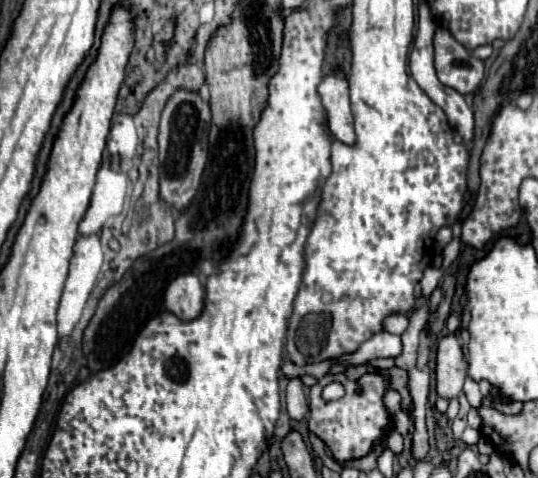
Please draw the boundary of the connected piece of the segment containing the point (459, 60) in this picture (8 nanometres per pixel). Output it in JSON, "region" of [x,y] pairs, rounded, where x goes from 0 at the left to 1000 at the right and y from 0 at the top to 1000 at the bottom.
{"region":[[[825,59],[807,71],[807,138],[814,167],[855,197],[881,192],[900,163],[900,130],[866,109]]]}

